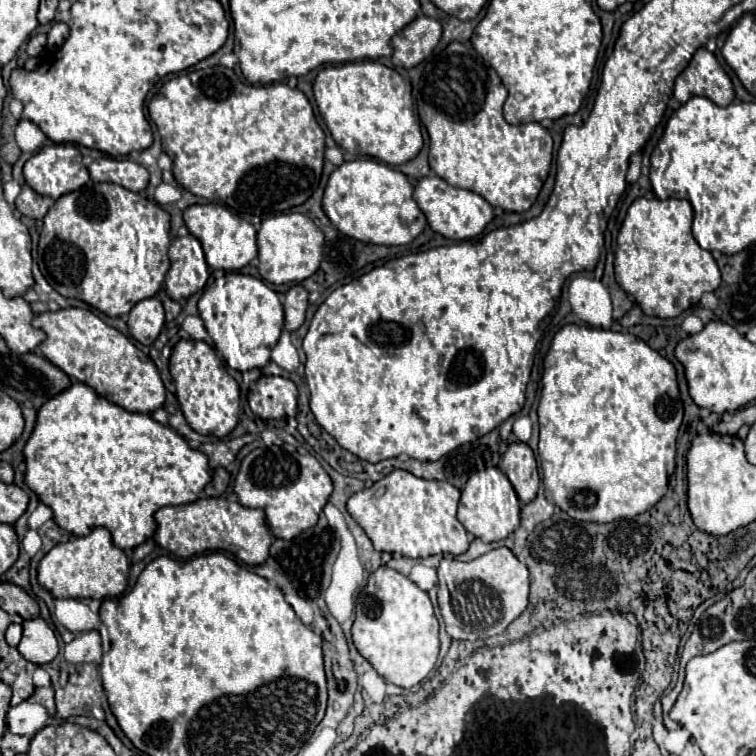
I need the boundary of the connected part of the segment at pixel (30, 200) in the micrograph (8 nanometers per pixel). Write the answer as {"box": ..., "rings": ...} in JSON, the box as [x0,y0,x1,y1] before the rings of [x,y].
{"box":[15,185,55,219],"rings":[[[23,185],[19,197],[15,199],[17,211],[19,211],[21,215],[25,215],[25,217],[31,217],[31,219],[41,219],[41,217],[49,211],[49,207],[51,207],[53,203],[55,203],[55,201],[53,201],[51,197],[45,197],[45,195],[35,193],[29,185]]]}

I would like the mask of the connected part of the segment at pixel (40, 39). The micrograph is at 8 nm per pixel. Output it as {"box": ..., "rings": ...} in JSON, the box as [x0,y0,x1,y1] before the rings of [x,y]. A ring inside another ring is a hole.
{"box":[27,33,47,57],"rings":[[[43,33],[33,35],[33,37],[29,39],[29,43],[27,43],[27,53],[29,53],[31,57],[41,55],[41,51],[45,49],[45,43],[47,43],[47,35],[43,35]]]}

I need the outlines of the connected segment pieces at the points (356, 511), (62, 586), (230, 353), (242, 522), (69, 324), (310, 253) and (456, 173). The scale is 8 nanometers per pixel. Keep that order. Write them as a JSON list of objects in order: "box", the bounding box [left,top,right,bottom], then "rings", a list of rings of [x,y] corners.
[{"box":[347,469,469,559],"rings":[[[393,469],[369,489],[355,493],[347,507],[377,551],[401,553],[405,557],[419,559],[439,553],[461,555],[467,551],[469,537],[457,519],[459,497],[459,489],[447,481],[427,481],[409,471]]]},{"box":[37,527,129,599],"rings":[[[95,527],[85,537],[71,537],[67,543],[57,543],[37,567],[37,583],[57,599],[107,599],[117,597],[127,589],[129,559],[111,543],[111,533]]]},{"box":[199,270,284,371],"rings":[[[215,270],[199,299],[199,317],[205,323],[217,353],[231,369],[249,371],[269,363],[271,349],[283,331],[284,309],[278,293],[262,279],[241,272]]]},{"box":[153,497,273,565],"rings":[[[201,497],[185,505],[161,507],[155,511],[155,523],[157,529],[153,539],[181,559],[205,551],[225,551],[235,559],[241,559],[245,565],[261,565],[267,559],[267,549],[273,541],[261,509],[243,507],[237,501],[227,501],[225,497]]]},{"box":[33,307,165,413],"rings":[[[69,307],[69,309],[59,309],[55,313],[47,311],[41,313],[33,319],[33,325],[41,331],[45,331],[45,341],[41,343],[43,355],[61,371],[65,371],[69,377],[79,379],[81,383],[87,383],[99,397],[107,399],[109,403],[119,405],[125,411],[133,413],[153,413],[165,403],[165,387],[159,377],[159,371],[155,363],[151,361],[149,355],[145,355],[141,349],[137,349],[129,337],[119,333],[115,327],[109,327],[103,323],[93,311],[89,309],[79,309],[79,307]]]},{"box":[257,213,323,283],"rings":[[[283,213],[269,217],[261,223],[261,229],[257,231],[257,247],[259,247],[259,275],[273,283],[291,283],[291,281],[303,281],[311,277],[323,255],[323,233],[321,229],[303,213]]]},{"box":[417,43,553,213],"rings":[[[449,43],[443,53],[431,55],[425,61],[421,87],[417,93],[417,111],[421,123],[429,133],[429,165],[437,177],[445,179],[453,187],[469,189],[481,195],[493,207],[523,213],[533,205],[543,181],[549,175],[553,159],[553,139],[549,131],[543,129],[539,123],[509,125],[503,119],[505,97],[507,89],[499,81],[499,75],[475,53],[471,45]]]}]

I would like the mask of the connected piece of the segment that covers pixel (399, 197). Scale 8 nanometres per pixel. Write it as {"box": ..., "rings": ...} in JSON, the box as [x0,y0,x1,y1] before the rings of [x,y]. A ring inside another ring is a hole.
{"box":[323,159,425,245],"rings":[[[355,159],[339,165],[323,193],[323,211],[331,225],[347,237],[375,245],[407,245],[425,227],[425,215],[413,199],[407,177],[375,159]]]}

